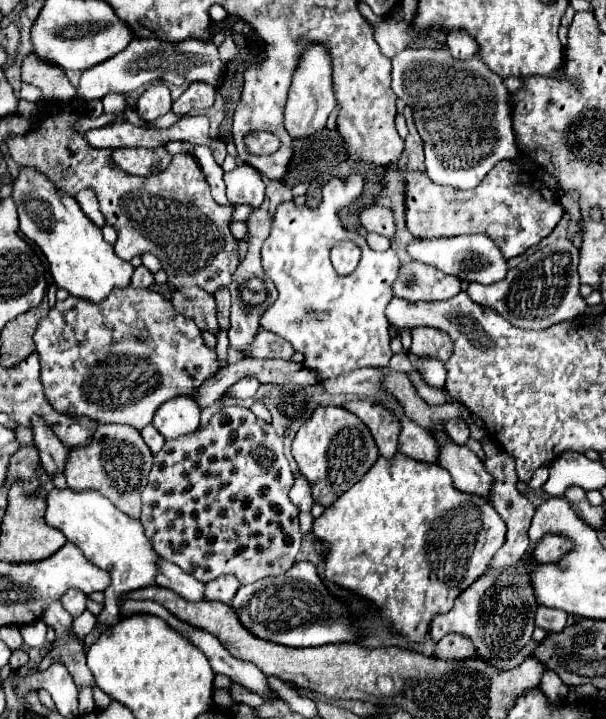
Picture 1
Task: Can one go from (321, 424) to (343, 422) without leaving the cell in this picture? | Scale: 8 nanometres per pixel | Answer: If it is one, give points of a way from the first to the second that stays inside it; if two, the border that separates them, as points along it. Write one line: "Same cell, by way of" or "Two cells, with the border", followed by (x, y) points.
Same cell, by way of (332, 425)

